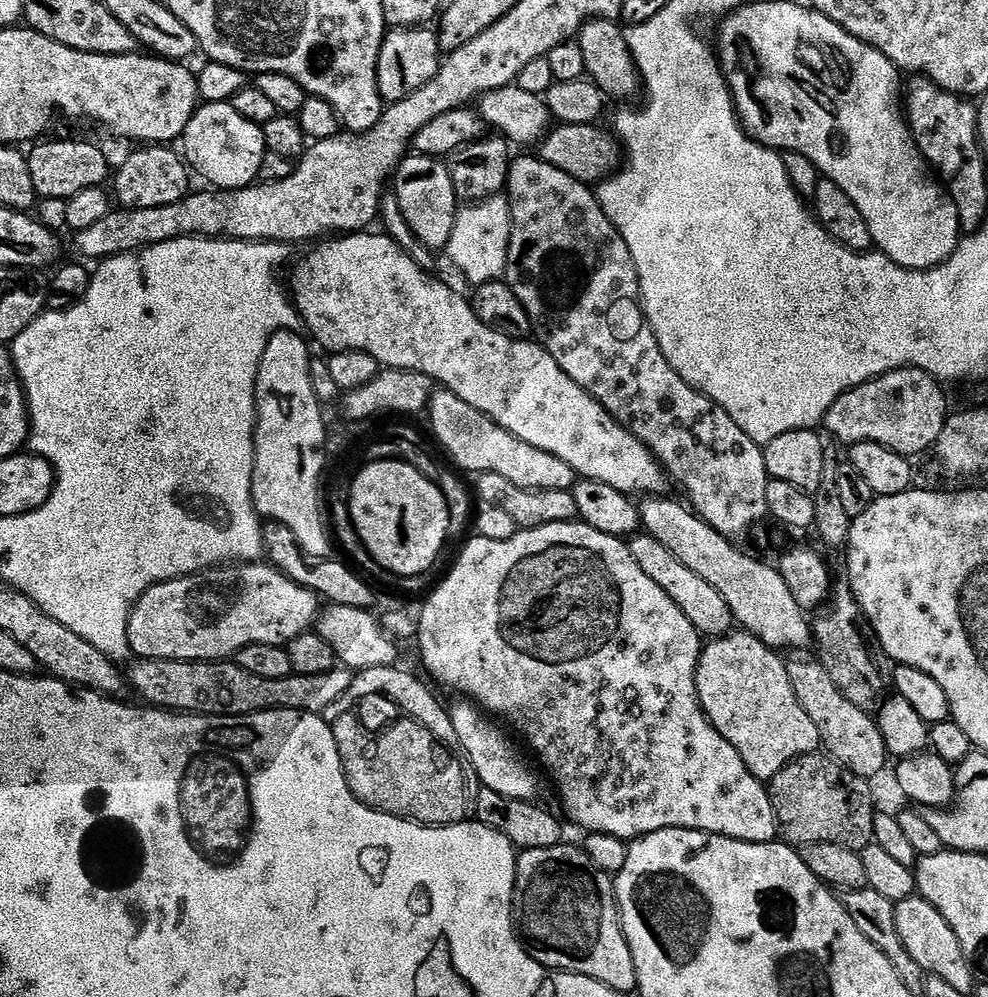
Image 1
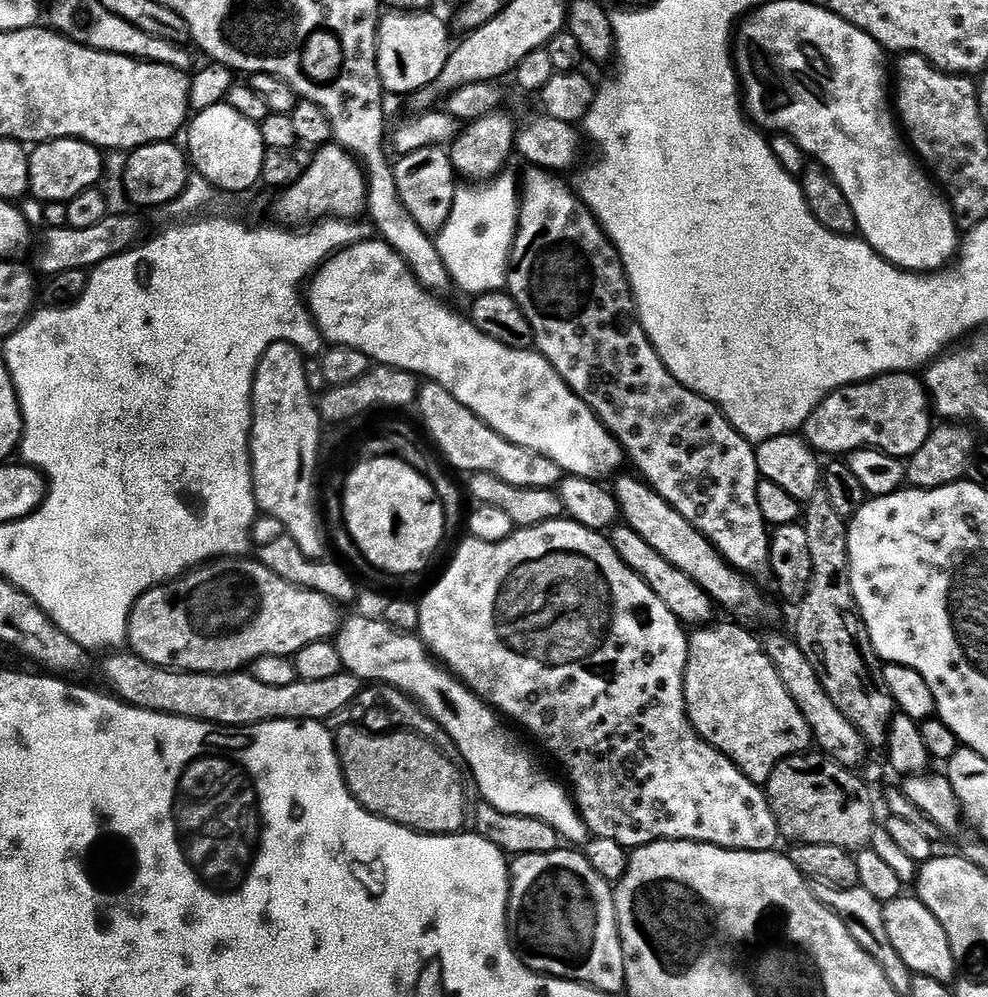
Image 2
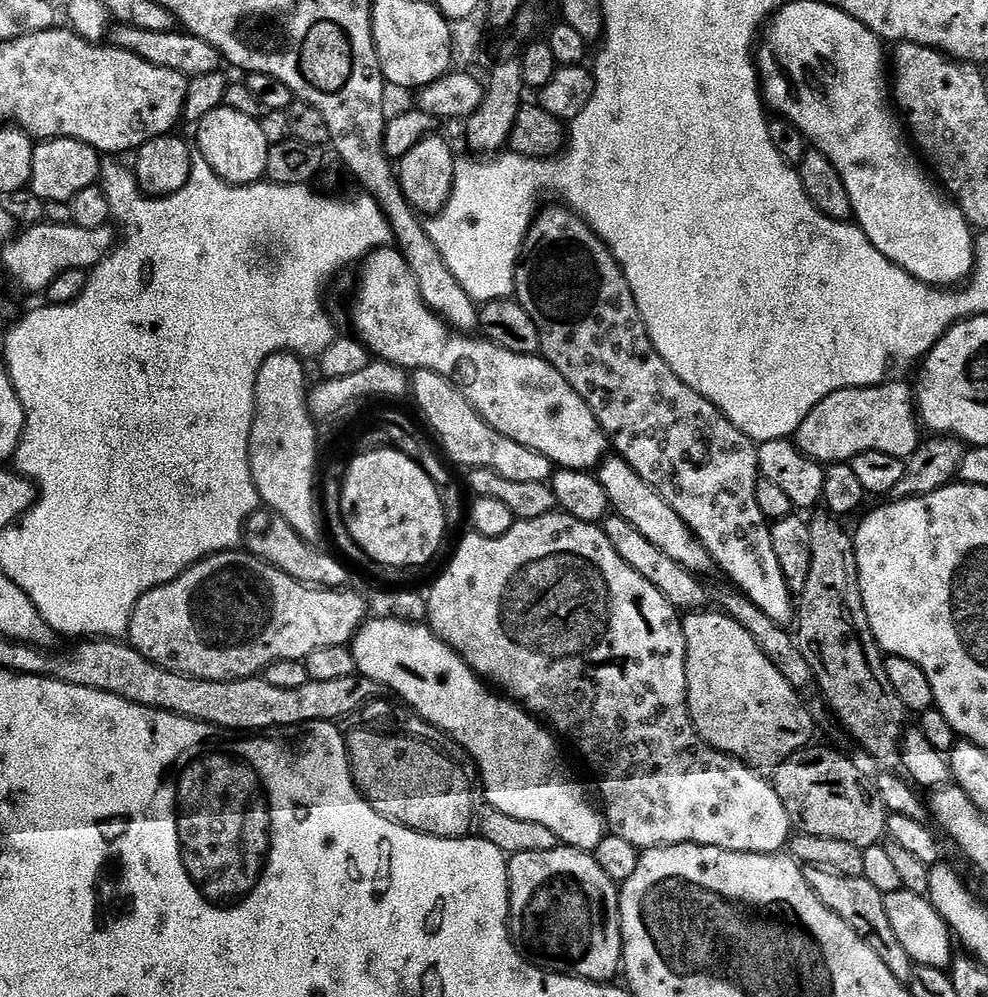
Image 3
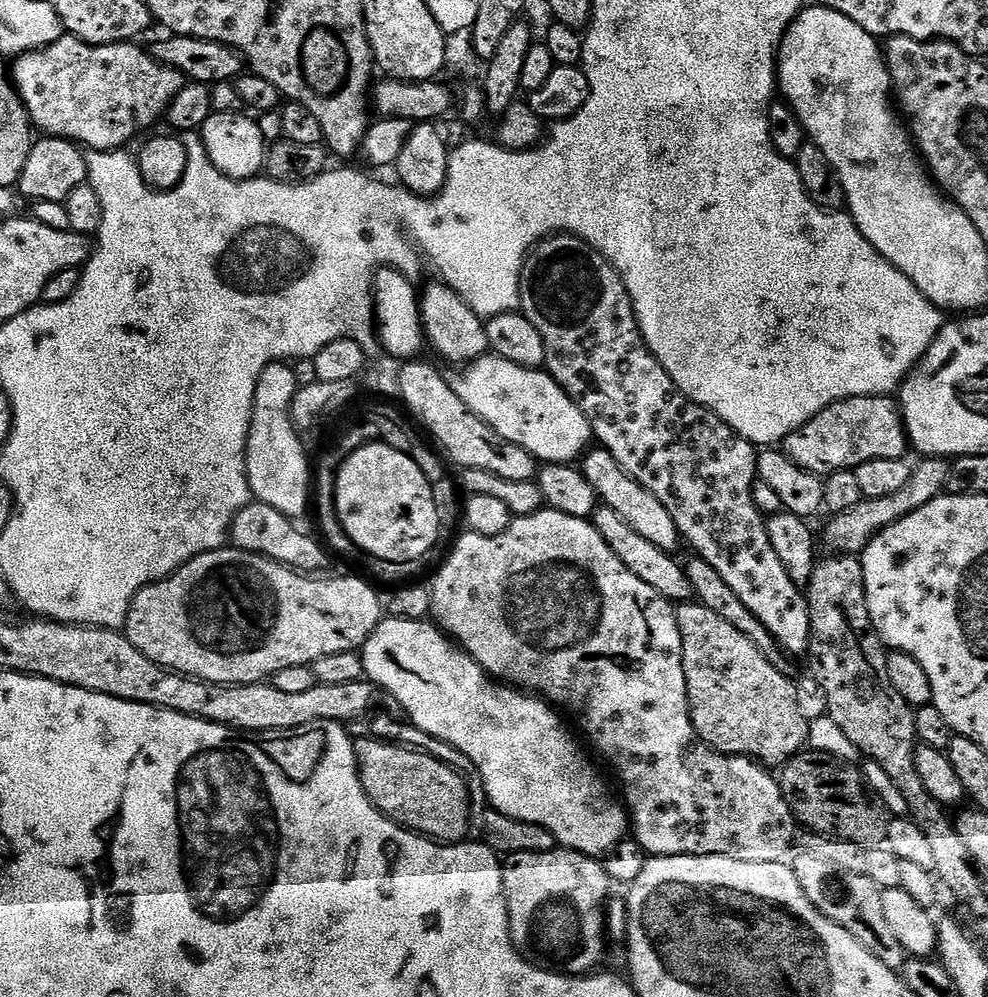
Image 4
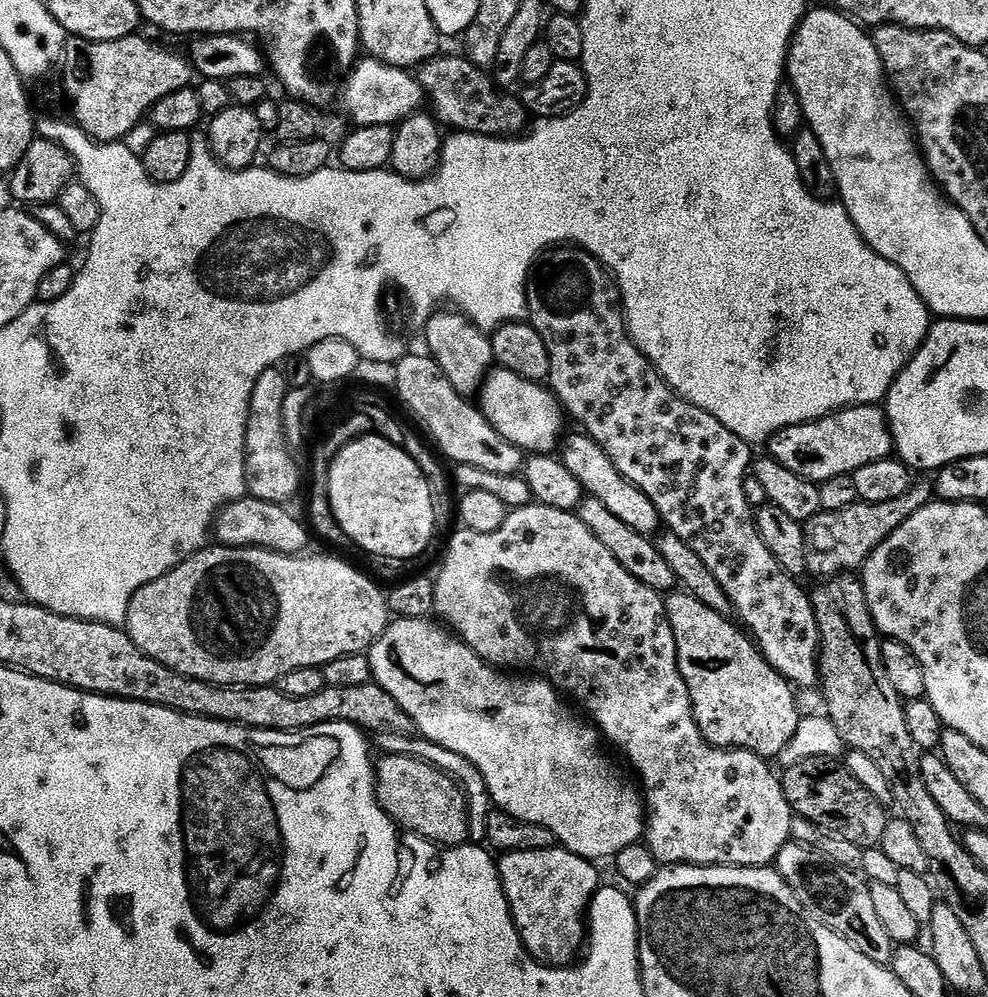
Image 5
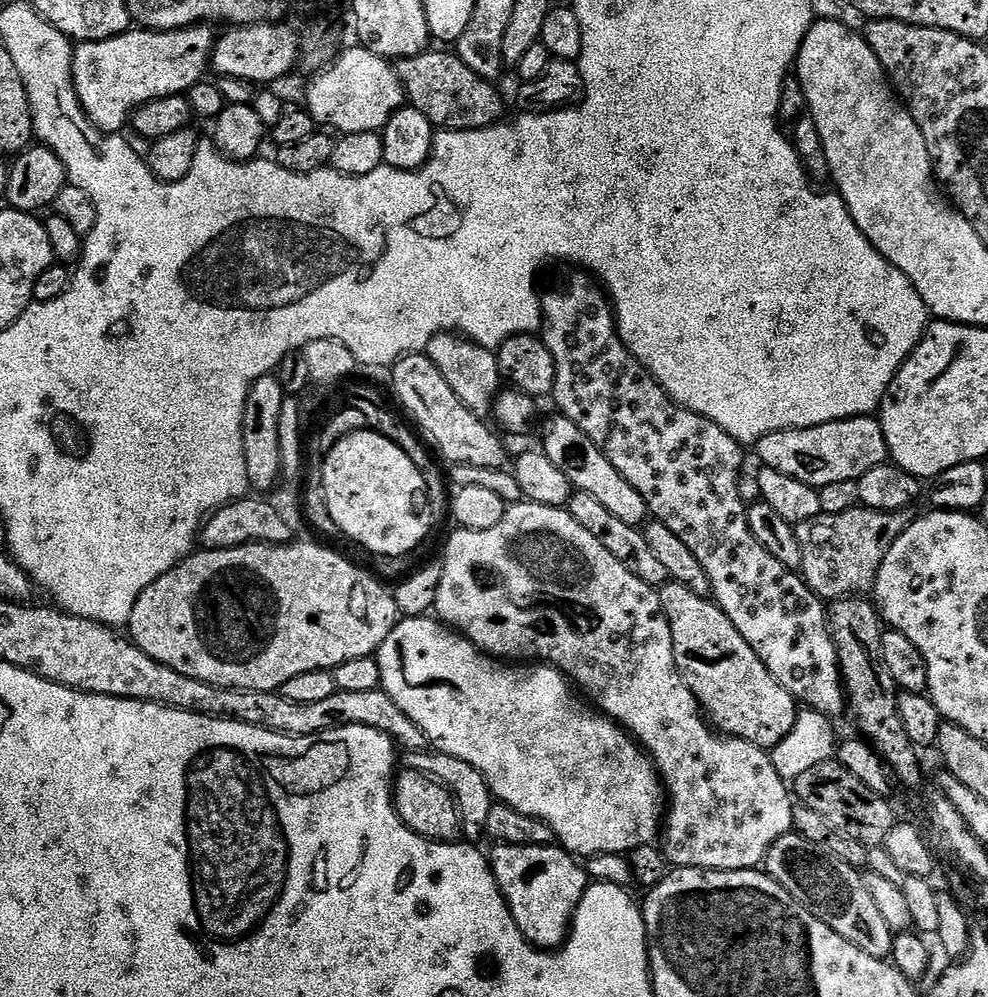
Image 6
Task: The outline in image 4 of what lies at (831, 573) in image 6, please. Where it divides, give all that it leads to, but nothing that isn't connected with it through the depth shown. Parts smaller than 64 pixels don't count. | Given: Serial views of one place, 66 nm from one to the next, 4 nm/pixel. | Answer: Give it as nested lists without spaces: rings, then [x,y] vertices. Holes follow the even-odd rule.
[[[924,458],[913,467],[910,479],[898,490],[898,494],[890,494],[890,498],[870,498],[858,502],[851,510],[832,516],[829,524],[822,532],[822,544],[832,554],[860,554],[864,547],[886,526],[898,522],[914,510],[926,506],[926,502],[934,502],[934,498],[945,495],[948,486],[949,461],[944,458]]]

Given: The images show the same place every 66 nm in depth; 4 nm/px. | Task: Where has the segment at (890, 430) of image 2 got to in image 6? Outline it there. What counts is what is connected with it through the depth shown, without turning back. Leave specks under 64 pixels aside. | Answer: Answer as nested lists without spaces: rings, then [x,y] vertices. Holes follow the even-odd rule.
[[[872,414],[831,420],[822,426],[778,430],[762,437],[754,445],[754,452],[763,467],[798,478],[798,482],[806,482],[817,490],[830,486],[830,482],[858,481],[866,470],[874,470],[874,466],[889,459],[879,419]]]

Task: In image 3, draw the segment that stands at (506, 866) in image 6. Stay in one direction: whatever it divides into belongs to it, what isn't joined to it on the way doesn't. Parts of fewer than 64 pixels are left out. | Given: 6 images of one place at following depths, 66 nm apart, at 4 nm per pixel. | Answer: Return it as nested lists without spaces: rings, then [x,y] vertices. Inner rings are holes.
[[[558,846],[542,854],[518,854],[508,860],[508,933],[529,964],[559,976],[615,981],[622,968],[618,886],[606,878],[595,855]]]

